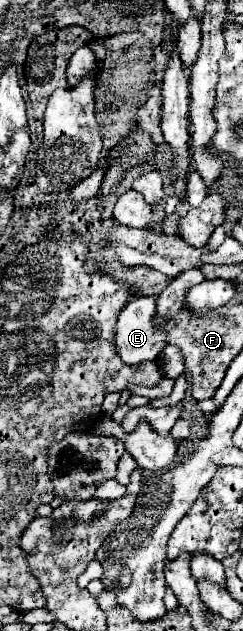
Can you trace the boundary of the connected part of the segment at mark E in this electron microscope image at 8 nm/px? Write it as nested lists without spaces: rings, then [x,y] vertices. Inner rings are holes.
[[[155,296],[133,298],[117,322],[115,346],[125,364],[141,364],[145,360],[157,360],[167,346],[167,332],[157,328],[155,320]]]

